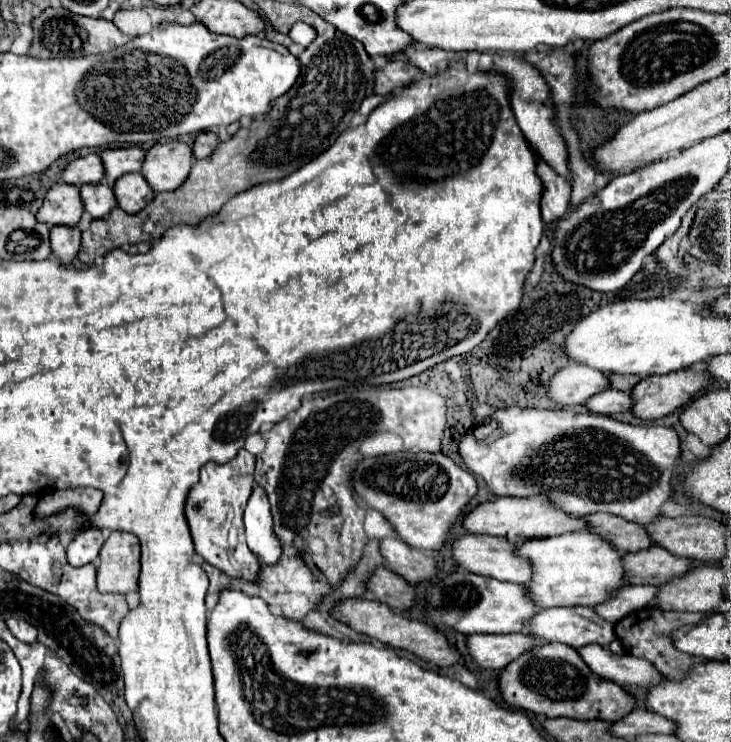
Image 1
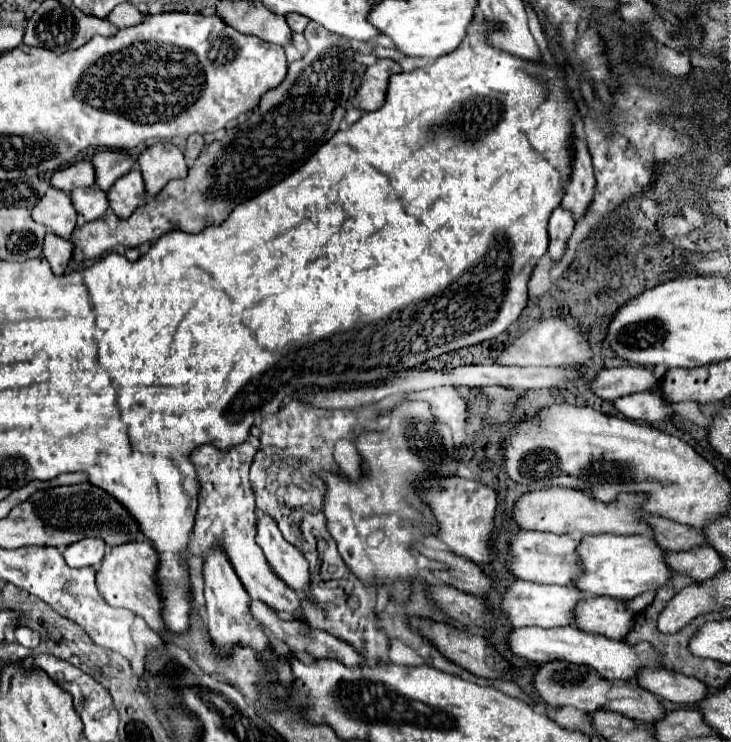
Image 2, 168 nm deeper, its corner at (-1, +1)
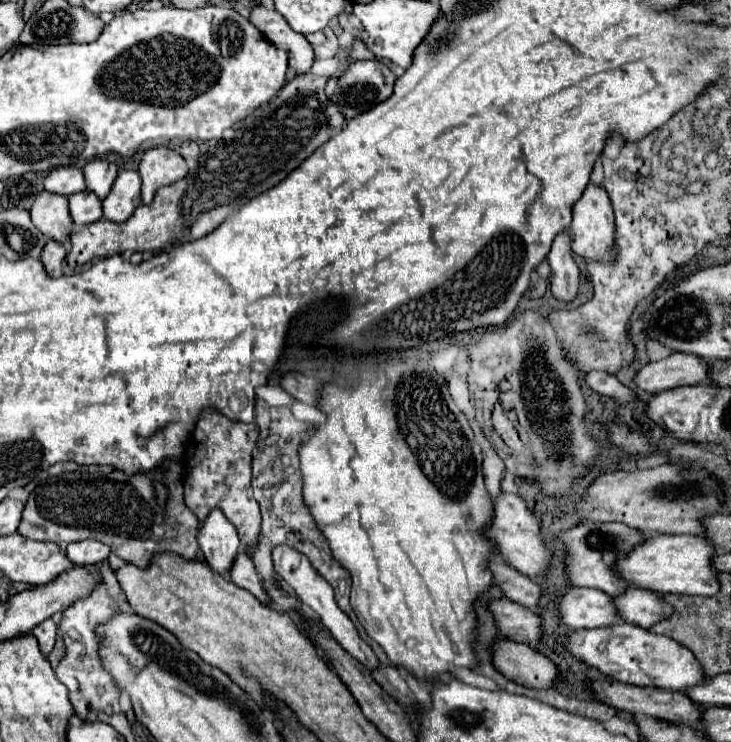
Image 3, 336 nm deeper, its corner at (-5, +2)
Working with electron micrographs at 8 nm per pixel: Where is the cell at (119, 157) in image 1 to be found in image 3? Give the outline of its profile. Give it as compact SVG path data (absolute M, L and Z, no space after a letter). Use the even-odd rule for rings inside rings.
M89 160L83 166L83 174L85 174L85 182L87 182L87 190L95 192L101 200L109 194L115 178L117 178L117 166L107 162L107 160Z

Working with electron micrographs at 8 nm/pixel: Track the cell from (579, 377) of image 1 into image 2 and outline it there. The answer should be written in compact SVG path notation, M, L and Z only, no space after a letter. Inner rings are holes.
M619 367L619 369L601 369L595 379L587 383L589 391L601 399L619 399L631 393L647 391L657 385L657 377L645 367Z

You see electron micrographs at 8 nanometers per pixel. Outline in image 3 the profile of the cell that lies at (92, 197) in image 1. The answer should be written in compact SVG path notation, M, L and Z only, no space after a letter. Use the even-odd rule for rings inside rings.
M89 190L69 196L69 212L71 212L73 224L77 224L77 226L97 222L103 216L101 200Z

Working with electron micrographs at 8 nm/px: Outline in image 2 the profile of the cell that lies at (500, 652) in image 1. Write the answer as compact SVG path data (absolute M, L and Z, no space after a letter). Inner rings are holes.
M567 625L567 627L553 627L553 629L543 629L543 627L519 627L513 629L509 635L509 651L517 657L525 657L529 661L551 661L551 659L563 659L579 665L589 665L601 673L605 679L631 679L633 673L641 665L645 667L659 667L659 655L653 653L653 647L647 643L629 647L623 641L609 641L607 637L601 635L591 635L591 633L581 633L579 629Z

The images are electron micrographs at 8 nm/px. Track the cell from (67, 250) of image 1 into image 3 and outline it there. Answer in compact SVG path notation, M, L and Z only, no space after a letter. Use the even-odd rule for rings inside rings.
M47 240L43 252L41 252L41 262L45 266L45 272L51 278L59 278L63 274L63 264L65 264L65 248L61 244L57 244L55 240Z

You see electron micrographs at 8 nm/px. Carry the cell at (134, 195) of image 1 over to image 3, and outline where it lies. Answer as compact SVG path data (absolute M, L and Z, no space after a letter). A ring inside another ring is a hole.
M121 170L109 196L103 200L103 216L111 222L125 222L141 204L141 176L135 170Z

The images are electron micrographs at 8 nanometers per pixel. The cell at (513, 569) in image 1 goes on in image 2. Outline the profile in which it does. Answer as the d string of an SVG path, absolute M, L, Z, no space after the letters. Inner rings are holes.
M519 531L515 537L509 539L509 561L507 569L523 581L531 583L555 583L555 585L567 585L579 575L579 563L575 557L577 539L571 535L553 535L553 533L541 533L541 531Z

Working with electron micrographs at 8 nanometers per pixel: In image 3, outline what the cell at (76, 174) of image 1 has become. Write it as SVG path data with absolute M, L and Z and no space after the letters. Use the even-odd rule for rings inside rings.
M75 166L73 168L57 168L45 178L43 188L53 194L71 196L73 192L85 190L85 178L83 178L83 172Z

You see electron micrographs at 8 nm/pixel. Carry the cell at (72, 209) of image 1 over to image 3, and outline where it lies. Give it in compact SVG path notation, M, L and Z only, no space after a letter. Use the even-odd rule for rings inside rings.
M41 192L31 206L33 224L49 238L57 240L65 248L69 248L69 234L73 228L73 220L67 208L67 196Z

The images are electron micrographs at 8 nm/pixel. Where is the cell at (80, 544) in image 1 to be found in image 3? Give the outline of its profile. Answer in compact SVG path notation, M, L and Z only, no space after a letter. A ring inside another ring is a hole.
M81 540L67 546L67 558L81 566L81 564L95 564L109 556L109 548L97 540Z

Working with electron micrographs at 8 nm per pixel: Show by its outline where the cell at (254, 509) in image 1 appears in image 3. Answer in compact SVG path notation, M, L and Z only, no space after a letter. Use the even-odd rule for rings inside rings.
M275 546L275 548L273 548L275 572L281 576L281 580L283 580L289 588L293 588L293 592L295 592L297 598L303 602L303 606L319 616L319 620L323 622L323 626L325 626L325 628L331 632L331 636L341 644L341 648L345 648L355 660L359 660L361 664L365 664L365 668L367 668L369 672L373 672L373 670L379 666L379 660L375 658L375 654L373 654L373 650L367 646L367 642L363 642L363 640L359 638L359 634L357 634L353 622L349 620L349 616L347 616L345 612L341 612L341 608L337 606L335 594L333 594L333 588L329 586L329 582L327 582L325 578L321 578L321 576L315 572L315 568L311 566L311 562L309 562L303 554L299 556L297 568L285 570L285 568L281 566L281 556L285 554L285 550L287 550L287 546Z

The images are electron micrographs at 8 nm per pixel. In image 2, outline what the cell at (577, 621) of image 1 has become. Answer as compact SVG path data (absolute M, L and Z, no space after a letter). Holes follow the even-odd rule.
M587 597L573 609L573 627L621 641L633 625L633 613L613 597Z

